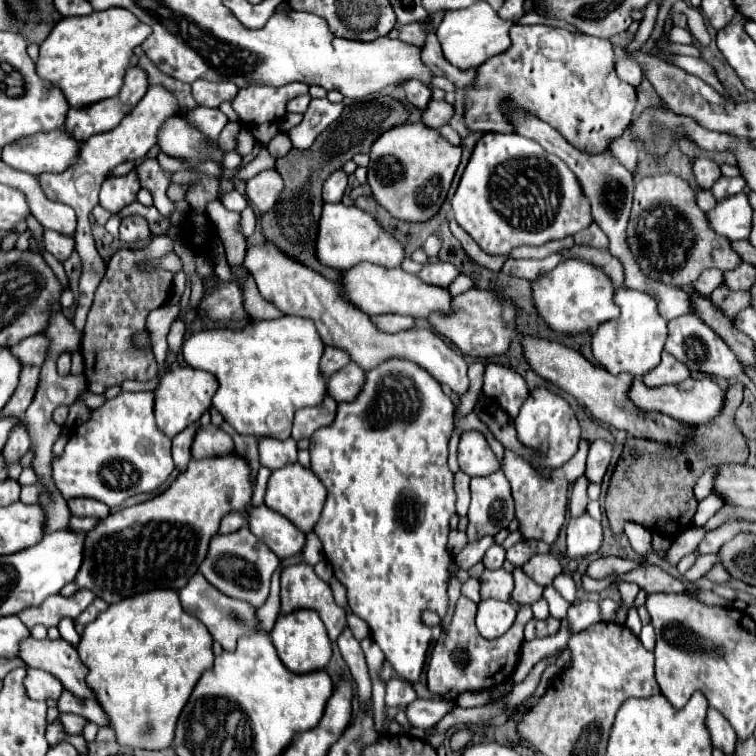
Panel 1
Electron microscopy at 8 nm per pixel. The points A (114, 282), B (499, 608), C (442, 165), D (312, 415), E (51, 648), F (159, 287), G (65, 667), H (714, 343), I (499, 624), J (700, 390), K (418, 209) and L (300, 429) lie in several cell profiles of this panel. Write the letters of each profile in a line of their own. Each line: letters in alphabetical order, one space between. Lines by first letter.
A F
B I
C K
D L
E G
H
J

